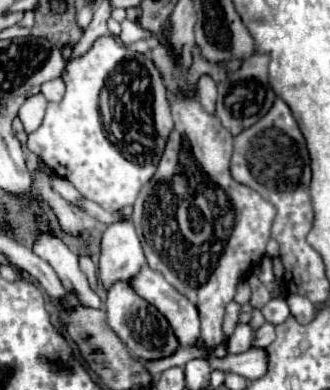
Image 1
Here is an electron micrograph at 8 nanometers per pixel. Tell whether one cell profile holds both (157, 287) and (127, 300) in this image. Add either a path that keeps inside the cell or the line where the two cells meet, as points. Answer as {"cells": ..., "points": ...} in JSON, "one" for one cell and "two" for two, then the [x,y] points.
{"cells":"two","points":[[129,282],[130,288],[139,297],[154,305],[159,310],[159,313],[162,313],[167,318],[177,338]]}

